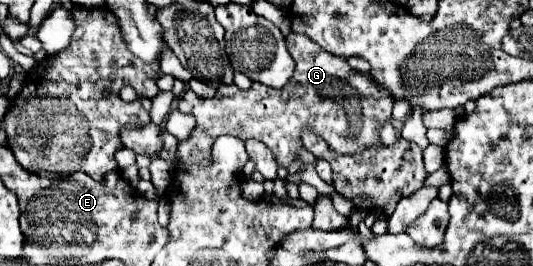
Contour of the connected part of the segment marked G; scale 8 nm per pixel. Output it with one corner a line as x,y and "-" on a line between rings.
288,34
286,46
296,62
296,70
284,88
270,88
254,82
250,90
240,90
236,84
222,86
214,98
200,98
192,90
184,92
178,100
178,110
192,114
196,126
190,138
178,142
176,168
182,164
206,164
214,140
224,134
240,140
260,140
272,150
282,168
290,168
298,162
304,128
314,130
340,154
356,154
364,148
382,146
380,130
392,118
390,94
380,88
372,76
354,72
344,58
332,56
302,34

